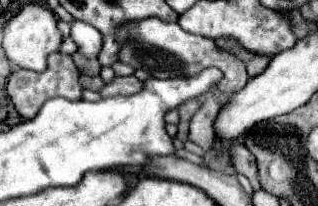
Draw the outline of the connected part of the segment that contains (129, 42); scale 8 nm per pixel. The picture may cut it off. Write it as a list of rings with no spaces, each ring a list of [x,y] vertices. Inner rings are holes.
[[[144,19],[140,23],[130,23],[122,29],[118,29],[118,43],[120,43],[120,61],[130,63],[134,69],[144,69],[156,79],[174,79],[174,77],[194,77],[206,67],[218,67],[224,77],[216,83],[216,89],[220,89],[224,95],[232,95],[240,91],[246,81],[246,65],[232,55],[226,49],[220,49],[214,41],[186,33],[178,23],[164,23],[160,19]]]

